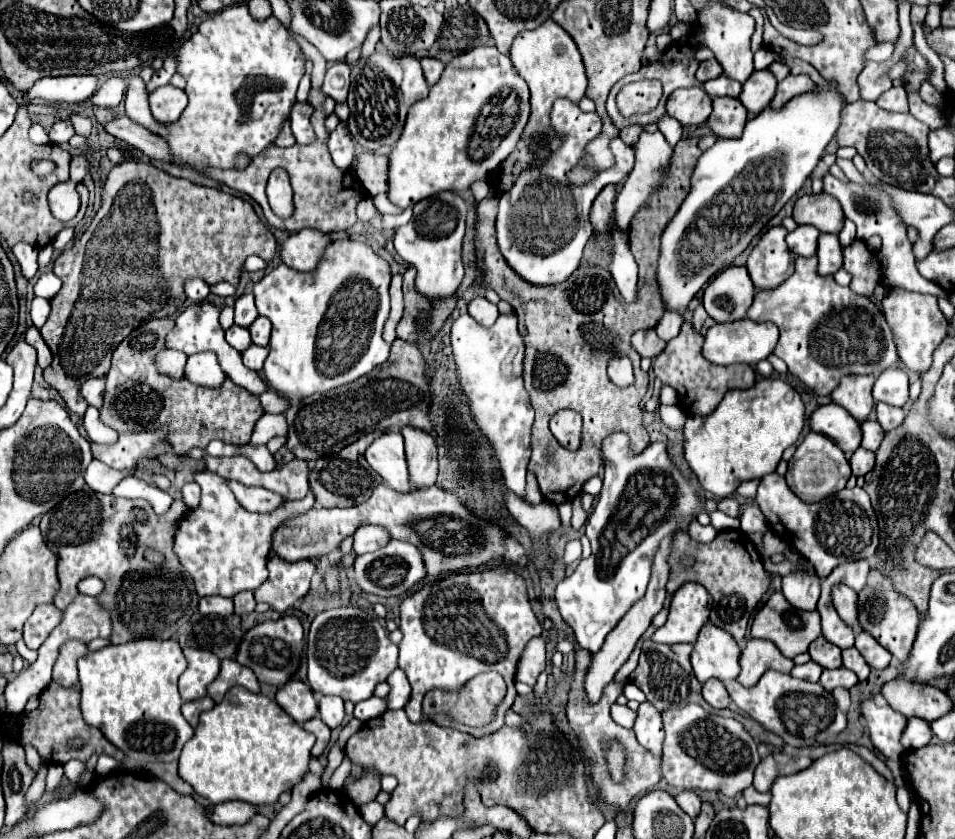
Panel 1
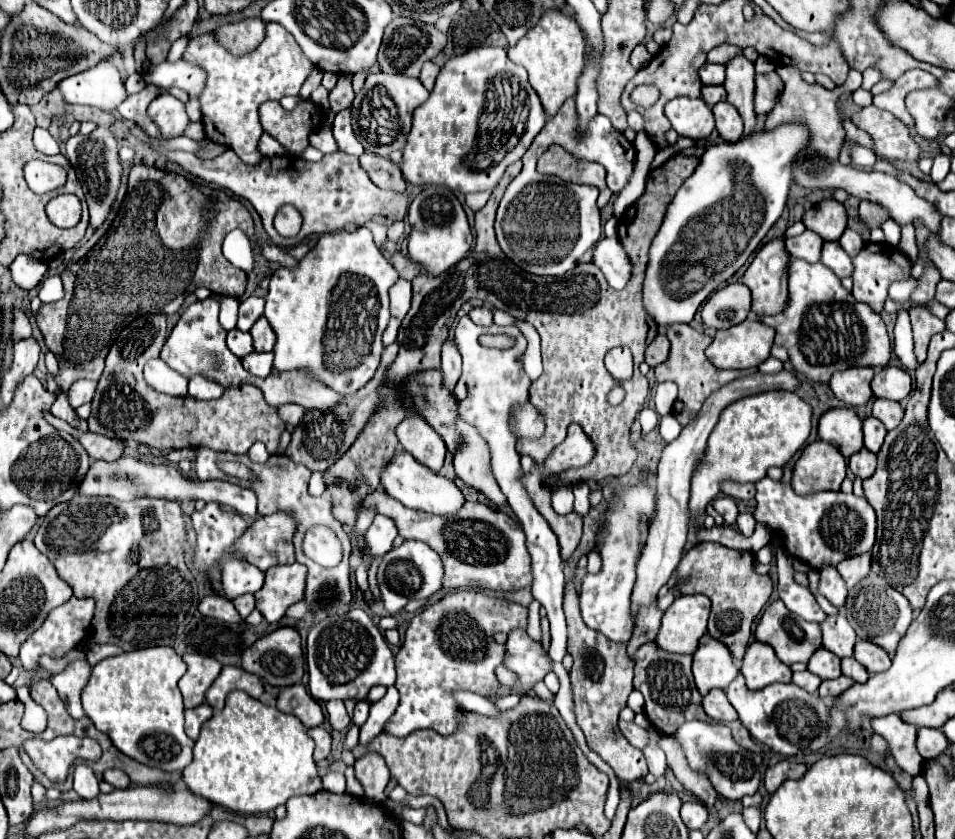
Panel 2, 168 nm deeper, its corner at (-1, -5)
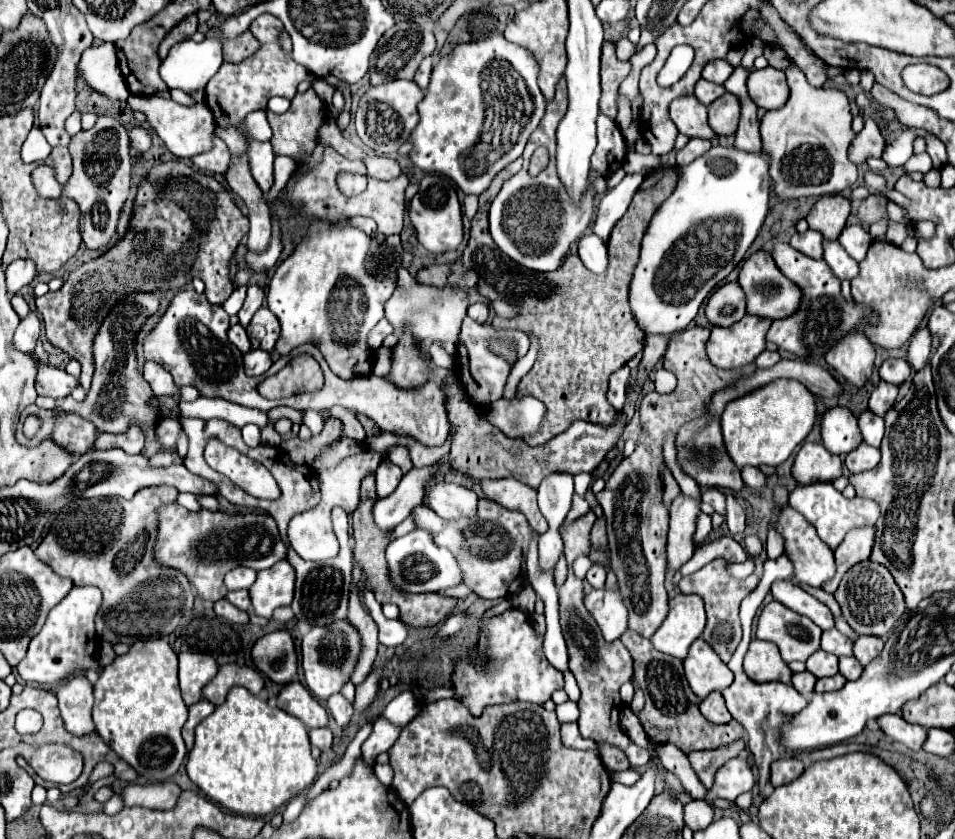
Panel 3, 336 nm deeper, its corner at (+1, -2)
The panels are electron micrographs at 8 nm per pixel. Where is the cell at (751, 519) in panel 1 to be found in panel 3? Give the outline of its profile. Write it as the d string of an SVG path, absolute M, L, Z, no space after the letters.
M732 494L726 496L726 524L728 524L730 534L740 534L744 532L744 526L746 526L744 508L734 500Z

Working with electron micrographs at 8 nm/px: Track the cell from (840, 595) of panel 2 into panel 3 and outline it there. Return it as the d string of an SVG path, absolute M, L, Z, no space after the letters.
M784 506L778 514L778 520L774 524L776 532L782 536L784 540L784 554L790 558L790 562L794 564L794 576L810 586L822 586L826 580L830 580L836 572L836 564L834 564L834 554L832 550L818 538L814 526L810 526L810 522L806 522L806 518L802 518L802 514L798 514L792 506Z

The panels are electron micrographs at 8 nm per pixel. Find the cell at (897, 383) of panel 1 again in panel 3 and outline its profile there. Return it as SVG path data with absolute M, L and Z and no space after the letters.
M888 358L882 366L880 366L880 378L892 384L902 384L908 376L910 376L910 364L904 358Z

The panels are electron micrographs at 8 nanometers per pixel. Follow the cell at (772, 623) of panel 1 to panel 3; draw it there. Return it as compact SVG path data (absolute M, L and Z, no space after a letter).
M772 600L764 606L756 636L760 640L774 642L784 662L806 662L820 648L822 630L806 616L792 612L784 604Z

